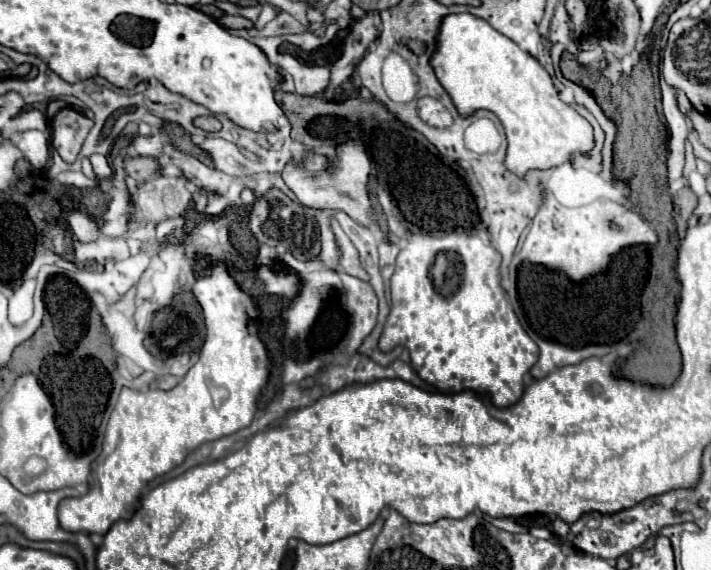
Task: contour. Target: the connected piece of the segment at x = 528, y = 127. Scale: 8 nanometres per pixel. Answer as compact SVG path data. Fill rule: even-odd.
M468 12L444 16L436 38L436 50L430 56L430 66L434 68L438 82L448 92L462 118L468 118L478 110L488 110L498 116L508 140L504 166L518 176L524 176L532 168L544 170L560 166L566 160L572 160L576 152L588 152L594 144L592 126L574 108L560 100L550 74L540 66L540 62L532 54L520 50L518 44L514 44L510 38L494 30L484 18L478 18Z

